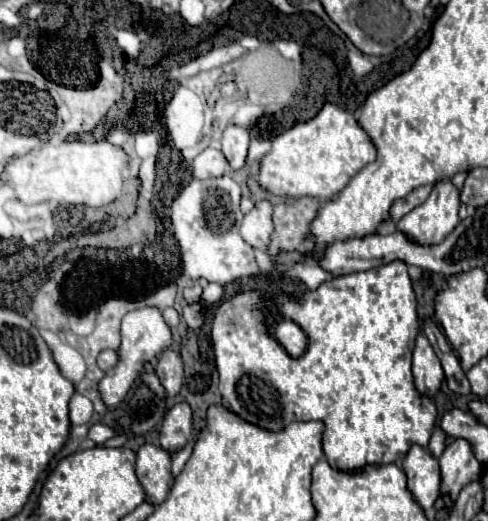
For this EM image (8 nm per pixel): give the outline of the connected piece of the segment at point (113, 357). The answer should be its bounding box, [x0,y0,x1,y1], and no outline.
[97,349,117,371]

